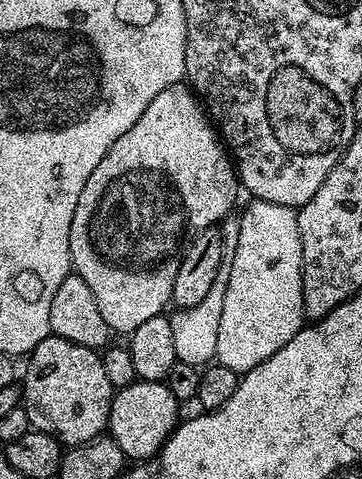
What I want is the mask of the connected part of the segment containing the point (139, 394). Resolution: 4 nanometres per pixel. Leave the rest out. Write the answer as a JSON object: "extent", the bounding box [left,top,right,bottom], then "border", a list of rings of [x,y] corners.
{"extent":[108,380,180,462],"border":[[[140,380],[115,391],[110,403],[110,423],[108,435],[120,446],[127,461],[141,462],[150,460],[166,444],[166,439],[173,434],[180,423],[178,416],[180,402],[160,380]]]}

